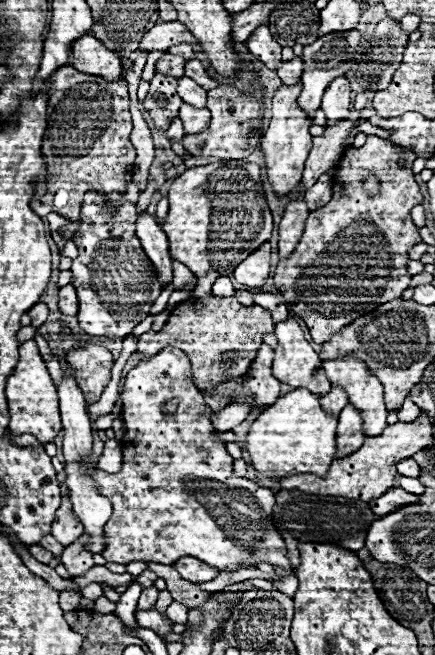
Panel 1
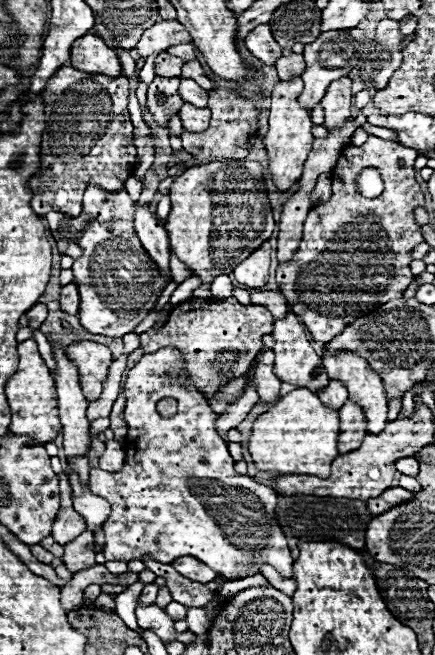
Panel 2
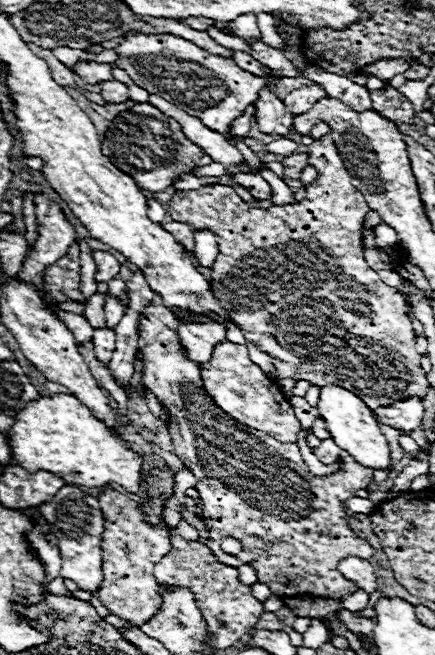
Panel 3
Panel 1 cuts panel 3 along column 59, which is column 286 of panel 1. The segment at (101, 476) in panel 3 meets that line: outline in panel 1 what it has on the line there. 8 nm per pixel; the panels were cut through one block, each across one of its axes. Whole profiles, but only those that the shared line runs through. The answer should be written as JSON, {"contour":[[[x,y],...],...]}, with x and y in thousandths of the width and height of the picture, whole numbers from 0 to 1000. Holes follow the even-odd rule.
{"contour":[[[680,592],[657,605],[644,605],[611,629],[593,635],[579,647],[566,687],[593,721],[625,721],[621,730],[653,730],[676,724],[726,724],[736,730],[754,727],[759,708],[772,690],[772,653],[777,638],[745,629],[736,611],[703,592]]]}

